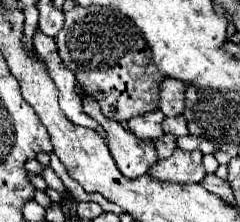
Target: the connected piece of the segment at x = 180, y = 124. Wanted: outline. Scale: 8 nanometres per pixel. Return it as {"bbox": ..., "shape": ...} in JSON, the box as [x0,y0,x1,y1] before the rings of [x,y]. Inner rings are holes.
{"bbox":[162,115,188,137],"shape":[[[180,115],[180,117],[176,117],[176,119],[164,119],[162,129],[164,129],[164,133],[172,133],[172,135],[176,135],[176,137],[180,137],[180,135],[186,135],[186,133],[188,133],[186,119],[184,119],[182,115]]]}

